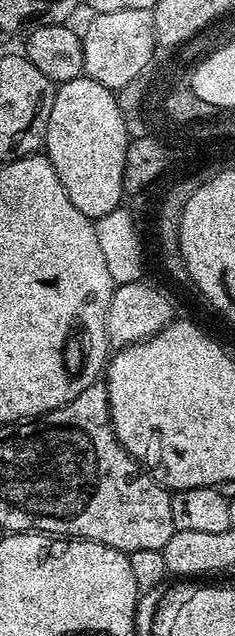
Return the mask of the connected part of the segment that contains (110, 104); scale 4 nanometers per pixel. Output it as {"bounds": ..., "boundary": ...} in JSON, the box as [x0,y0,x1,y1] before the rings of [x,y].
{"bounds":[43,74,129,216],"boundary":[[[83,74],[54,91],[43,152],[55,166],[55,174],[59,174],[63,190],[67,190],[67,198],[75,202],[84,216],[106,216],[122,207],[129,142],[114,89]]]}

